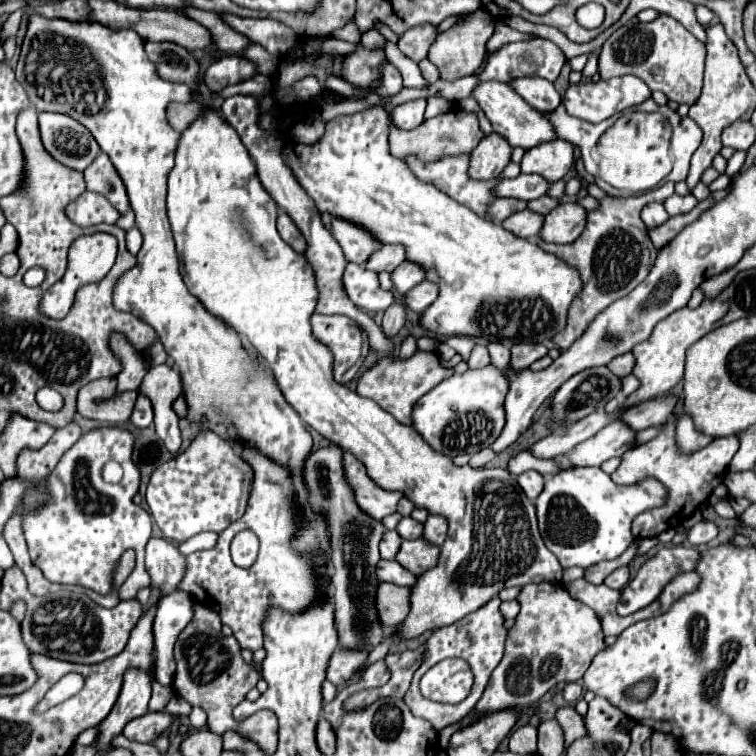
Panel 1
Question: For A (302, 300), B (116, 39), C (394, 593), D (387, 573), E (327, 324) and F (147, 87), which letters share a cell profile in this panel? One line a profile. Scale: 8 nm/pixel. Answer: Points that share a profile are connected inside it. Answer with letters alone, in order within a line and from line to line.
A
B F
C
D
E

